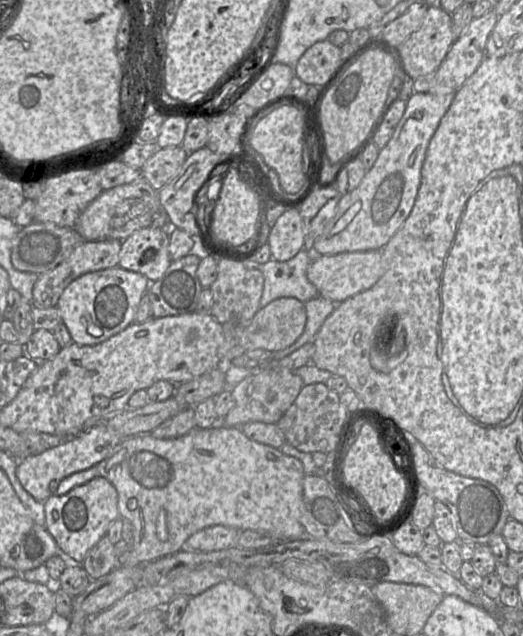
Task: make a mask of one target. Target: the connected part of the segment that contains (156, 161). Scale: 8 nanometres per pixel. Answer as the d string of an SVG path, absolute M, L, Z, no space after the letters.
M182 146L160 148L143 164L141 176L159 191L177 174L187 155Z

